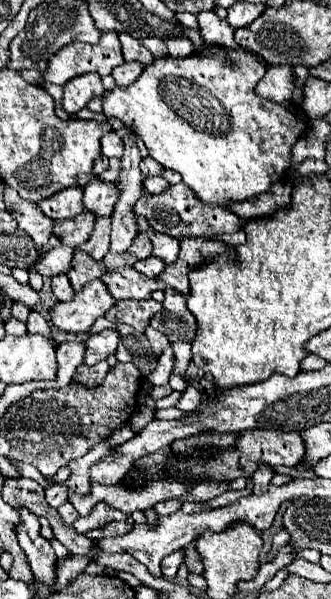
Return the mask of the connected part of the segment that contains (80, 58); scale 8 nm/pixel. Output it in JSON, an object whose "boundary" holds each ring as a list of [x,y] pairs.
{"boundary":[[[103,32],[97,44],[71,42],[63,46],[47,62],[49,66],[43,72],[43,78],[51,84],[65,86],[71,78],[87,72],[107,76],[115,66],[121,66],[123,62],[125,60],[121,54],[121,42],[117,38],[117,32]]]}

